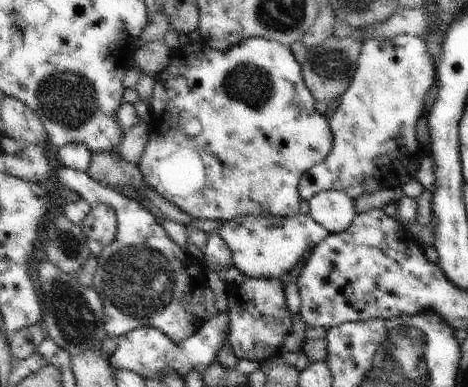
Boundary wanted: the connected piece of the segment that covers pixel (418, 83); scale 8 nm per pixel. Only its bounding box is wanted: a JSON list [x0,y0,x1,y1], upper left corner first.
[300,34,436,201]

